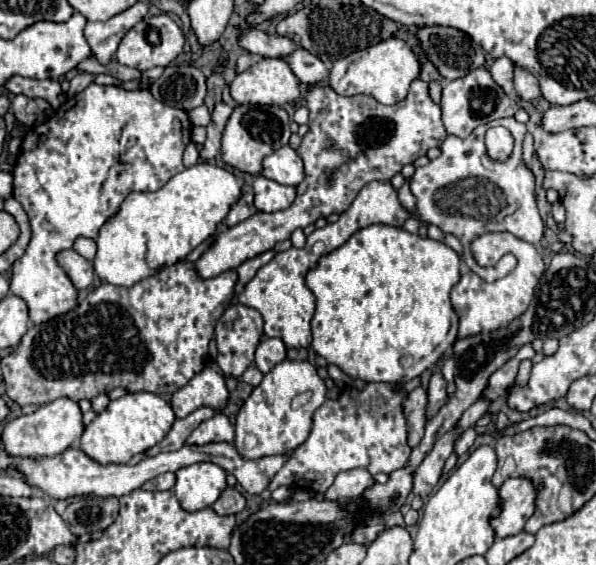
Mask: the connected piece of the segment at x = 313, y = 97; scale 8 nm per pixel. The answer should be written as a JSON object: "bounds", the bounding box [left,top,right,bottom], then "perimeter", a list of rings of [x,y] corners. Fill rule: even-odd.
{"bounds":[195,79,447,279],"perimeter":[[[423,79],[413,81],[407,97],[395,105],[381,105],[369,95],[353,95],[353,97],[343,97],[337,95],[331,87],[327,85],[311,85],[305,93],[305,103],[309,109],[309,131],[305,133],[297,153],[301,155],[305,163],[305,179],[295,187],[297,197],[289,209],[277,211],[277,213],[255,213],[249,219],[241,221],[235,227],[227,227],[221,233],[217,233],[215,243],[195,261],[195,269],[199,271],[201,277],[209,279],[219,273],[225,273],[229,269],[237,269],[243,261],[253,259],[269,249],[277,241],[285,241],[291,237],[291,233],[297,227],[307,227],[309,223],[315,223],[319,217],[329,217],[331,213],[341,215],[357,197],[363,185],[381,179],[387,181],[395,173],[401,171],[403,165],[413,163],[417,157],[425,155],[431,147],[439,147],[441,141],[445,141],[447,131],[441,121],[441,109],[439,105],[429,97],[429,83]]]}

